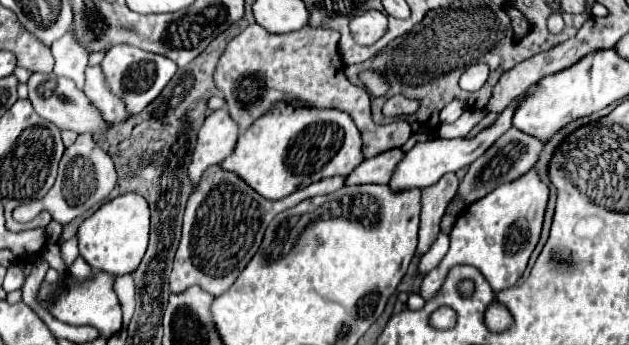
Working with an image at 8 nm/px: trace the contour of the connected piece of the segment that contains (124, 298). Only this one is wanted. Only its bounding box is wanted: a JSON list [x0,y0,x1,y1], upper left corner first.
[115,276,135,328]

